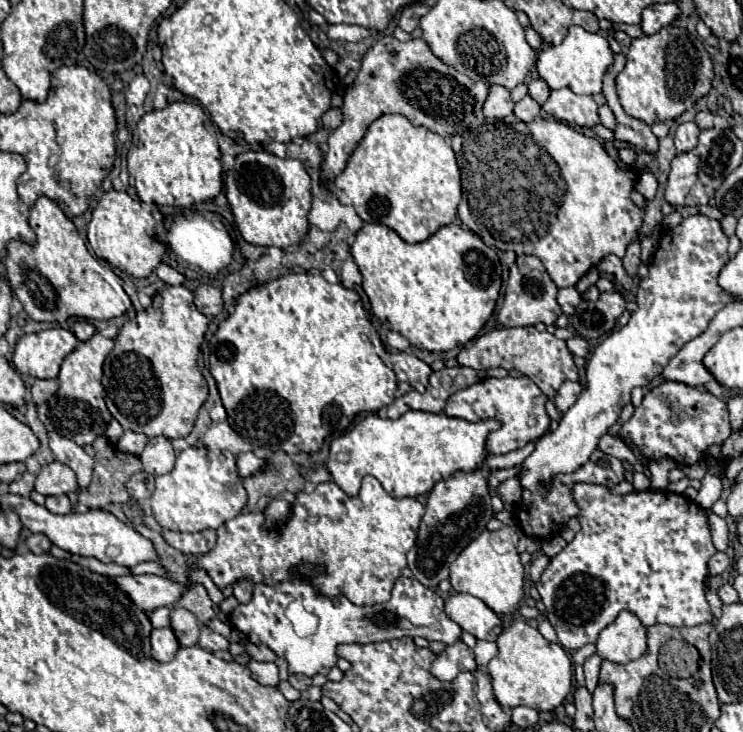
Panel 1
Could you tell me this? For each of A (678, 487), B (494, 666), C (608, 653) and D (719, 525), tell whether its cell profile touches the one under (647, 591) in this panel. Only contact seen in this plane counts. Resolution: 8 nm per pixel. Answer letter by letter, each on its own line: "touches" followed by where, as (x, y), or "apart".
A: touches (673, 492)
B: touches (563, 646)
C: touches (617, 616)
D: touches (709, 531)

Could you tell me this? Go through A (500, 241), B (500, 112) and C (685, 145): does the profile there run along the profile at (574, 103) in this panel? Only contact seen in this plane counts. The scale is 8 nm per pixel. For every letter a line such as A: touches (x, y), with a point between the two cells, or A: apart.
A: touches (557, 119)
B: apart
C: apart

